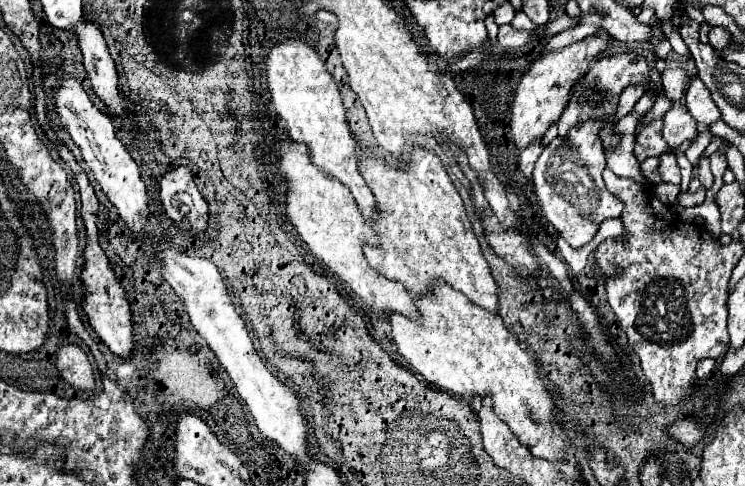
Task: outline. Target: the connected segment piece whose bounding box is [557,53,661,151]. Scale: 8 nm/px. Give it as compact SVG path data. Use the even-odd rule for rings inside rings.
M619 53L619 55L613 55L613 57L601 57L601 59L595 59L591 63L591 69L589 73L585 73L577 83L575 83L575 89L571 89L571 97L567 101L567 107L563 109L563 115L561 115L561 123L557 125L559 127L559 135L561 137L567 137L567 133L575 127L575 125L581 125L583 121L589 121L589 119L603 119L605 125L603 129L599 131L599 137L603 141L603 149L605 151L611 151L611 149L617 149L619 141L621 141L621 135L619 133L613 133L613 127L617 123L611 123L613 115L615 115L615 107L619 103L619 93L627 87L627 85L647 85L647 81L655 81L655 89L647 89L647 93L651 95L661 95L661 73L657 69L649 69L649 63L645 57L637 55L637 53Z

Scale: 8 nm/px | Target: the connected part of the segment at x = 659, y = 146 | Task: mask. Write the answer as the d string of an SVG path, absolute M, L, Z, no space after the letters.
M655 119L637 135L635 155L639 161L643 161L645 157L651 157L651 155L661 155L669 149L669 145L661 137L661 127L663 127L663 121Z

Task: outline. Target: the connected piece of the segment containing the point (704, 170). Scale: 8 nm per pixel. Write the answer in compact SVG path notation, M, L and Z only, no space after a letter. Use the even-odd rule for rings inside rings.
M703 159L701 165L699 165L699 181L701 181L703 189L709 189L713 185L713 179L715 177L713 177L713 173L709 169L709 159Z

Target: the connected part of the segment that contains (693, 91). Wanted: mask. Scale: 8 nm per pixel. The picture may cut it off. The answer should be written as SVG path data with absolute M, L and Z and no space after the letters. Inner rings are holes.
M698 76L692 78L685 101L689 113L697 119L697 122L710 125L721 120L720 110L713 103L709 89Z

